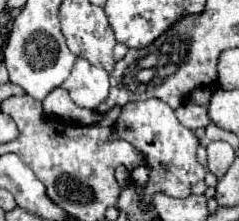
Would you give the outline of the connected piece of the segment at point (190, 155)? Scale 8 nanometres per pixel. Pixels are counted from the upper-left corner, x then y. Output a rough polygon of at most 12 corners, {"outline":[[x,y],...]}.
{"outline":[[161,99],[127,103],[113,131],[147,157],[151,195],[187,197],[207,169]]}

